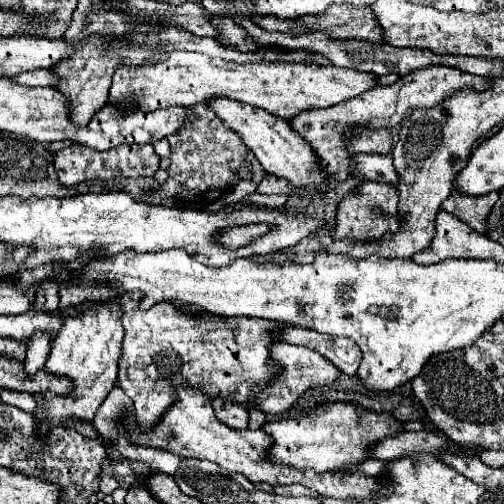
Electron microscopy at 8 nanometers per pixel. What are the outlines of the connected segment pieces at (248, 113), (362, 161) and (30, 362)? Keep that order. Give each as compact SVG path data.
M212 98L208 104L218 118L224 122L226 128L238 132L242 142L254 152L258 162L268 174L286 178L292 186L296 188L310 188L310 186L320 186L324 184L322 170L318 168L316 154L310 150L310 146L288 126L284 118L274 118L274 114L266 110L258 110L256 106L244 104L244 102L234 102L230 98Z
M354 154L352 158L352 176L360 180L378 180L398 184L398 176L392 166L392 156L382 154Z
M36 334L30 342L28 342L28 354L26 354L26 372L34 374L38 372L50 352L50 336L48 334Z

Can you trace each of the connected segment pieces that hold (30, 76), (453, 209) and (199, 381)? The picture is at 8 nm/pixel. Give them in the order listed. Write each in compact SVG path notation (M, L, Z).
M32 70L26 74L18 74L18 78L8 78L10 82L18 82L22 86L54 86L58 78L54 78L54 70Z
M452 192L450 198L442 204L442 208L450 214L454 214L456 218L460 218L462 222L466 222L470 228L474 228L480 234L486 234L486 218L490 214L490 210L494 208L494 202L498 200L498 194L486 194L480 198L468 198L460 192Z
M135 290L125 292L121 296L122 325L126 334L122 340L122 356L118 362L118 378L116 378L116 384L134 402L134 412L142 430L150 430L166 412L166 408L176 400L176 394L170 382L180 382L182 386L188 386L188 384L198 386L210 394L222 392L222 396L226 396L228 400L246 402L246 400L252 400L258 394L258 390L262 390L266 382L270 382L278 374L278 366L270 360L270 352L268 352L268 346L272 344L270 330L278 326L286 326L286 324L278 324L278 322L270 322L262 318L244 318L244 316L214 318L208 314L206 318L194 318L194 316L182 314L170 302L158 302L148 310L141 310L139 302L143 295L142 292Z

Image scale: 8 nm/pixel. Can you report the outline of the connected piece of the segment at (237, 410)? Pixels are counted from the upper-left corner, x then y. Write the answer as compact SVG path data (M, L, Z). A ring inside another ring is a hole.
M220 398L212 400L212 406L214 406L214 412L218 414L218 420L222 420L226 426L236 428L236 430L242 430L248 426L248 410L246 408L226 402L226 400L220 400Z

